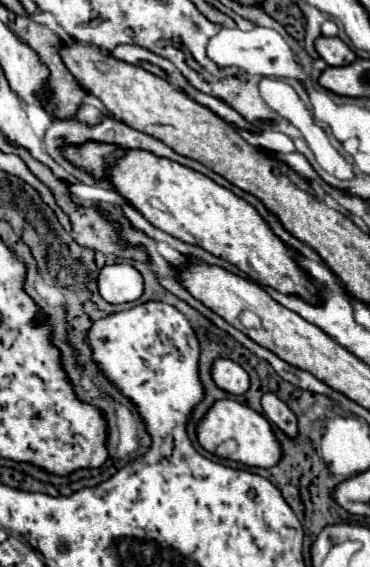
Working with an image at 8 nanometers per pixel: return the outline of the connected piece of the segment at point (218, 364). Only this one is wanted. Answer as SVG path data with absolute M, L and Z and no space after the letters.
M217 359L213 363L213 379L219 389L231 395L243 395L251 385L247 371L231 359Z

